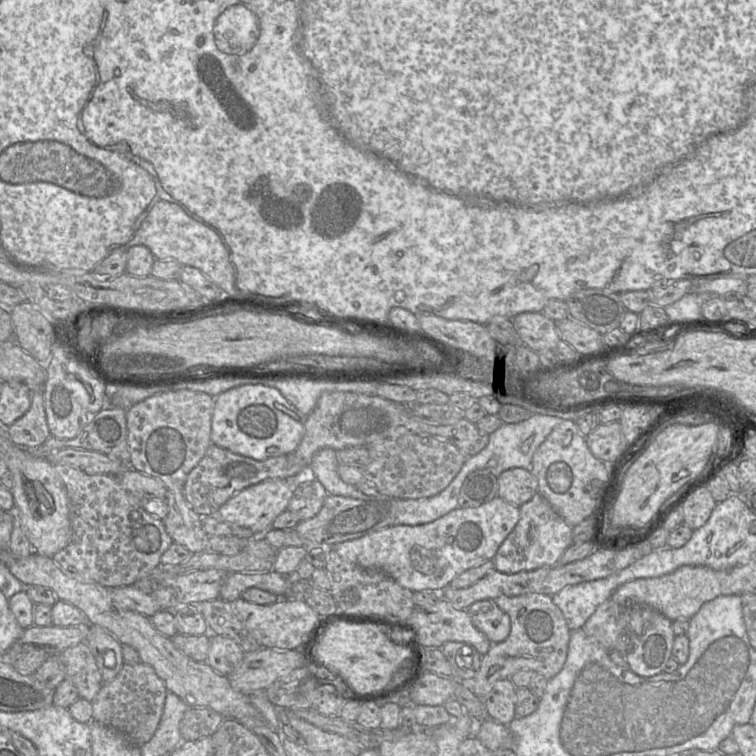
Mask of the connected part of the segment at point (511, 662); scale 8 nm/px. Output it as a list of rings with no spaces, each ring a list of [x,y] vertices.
[[[540,593],[501,595],[495,602],[510,617],[510,633],[504,641],[492,644],[482,656],[481,667],[470,683],[473,693],[480,699],[485,699],[497,681],[510,679],[520,670],[532,670],[549,680],[561,671],[568,652],[570,630],[552,596]]]

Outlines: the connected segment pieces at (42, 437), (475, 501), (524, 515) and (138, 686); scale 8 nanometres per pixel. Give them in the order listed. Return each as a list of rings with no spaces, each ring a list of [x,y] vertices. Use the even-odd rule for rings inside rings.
[[[31,392],[31,405],[28,411],[6,428],[11,441],[25,449],[38,449],[51,435],[47,424],[44,392]]]
[[[478,469],[464,480],[457,508],[478,507],[496,496],[498,496],[498,478],[487,469]]]
[[[539,493],[519,509],[518,523],[493,558],[495,569],[501,573],[512,574],[557,565],[564,551],[573,543],[572,526]]]
[[[125,663],[119,674],[110,682],[104,683],[99,693],[91,702],[93,706],[93,721],[111,727],[123,733],[132,743],[141,746],[154,735],[160,723],[168,690],[155,670],[145,663]]]

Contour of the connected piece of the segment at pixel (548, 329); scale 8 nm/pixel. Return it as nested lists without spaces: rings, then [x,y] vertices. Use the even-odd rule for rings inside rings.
[[[541,312],[519,313],[512,320],[520,343],[535,352],[554,350],[560,341],[556,322]]]

